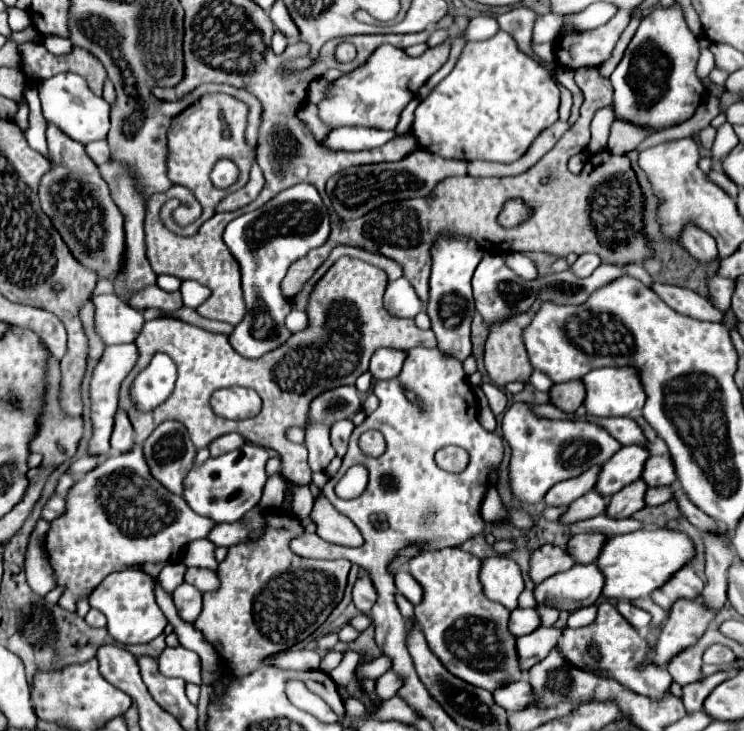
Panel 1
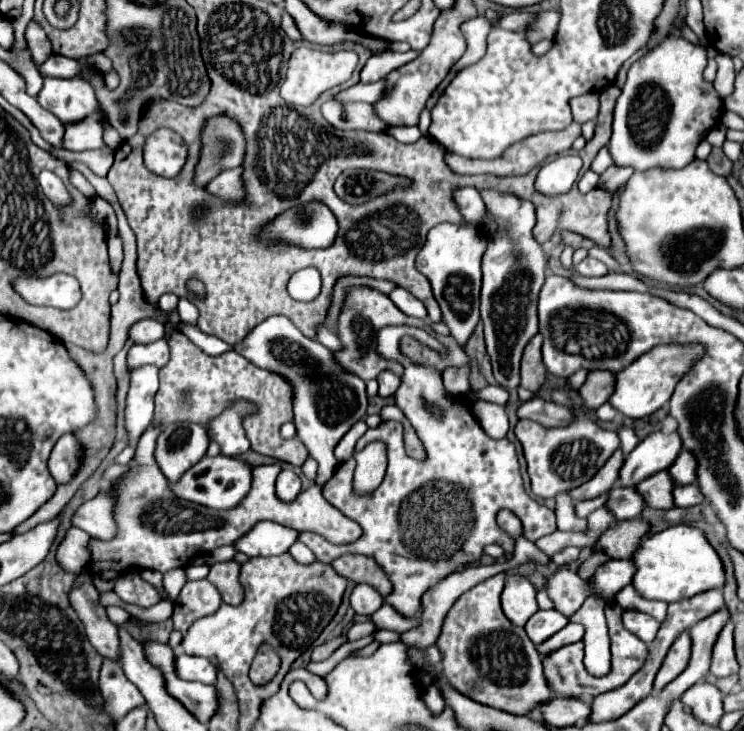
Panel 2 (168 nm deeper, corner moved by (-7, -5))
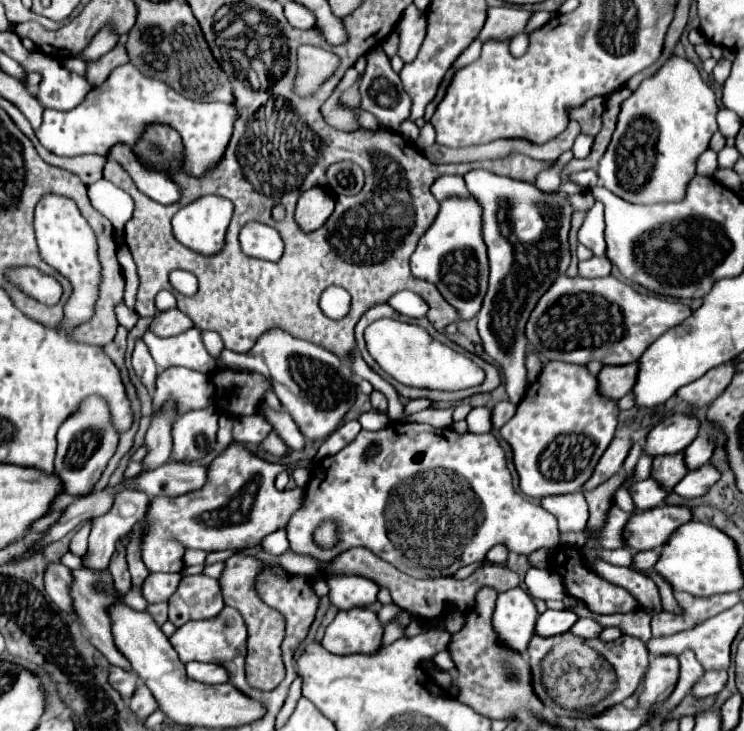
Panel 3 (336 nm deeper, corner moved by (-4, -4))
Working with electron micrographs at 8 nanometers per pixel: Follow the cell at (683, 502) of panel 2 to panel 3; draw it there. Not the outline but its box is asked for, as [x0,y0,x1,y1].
[674,463,720,497]

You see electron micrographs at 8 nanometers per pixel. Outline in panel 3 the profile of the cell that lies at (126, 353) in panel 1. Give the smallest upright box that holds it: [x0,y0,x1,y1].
[144,327,216,373]

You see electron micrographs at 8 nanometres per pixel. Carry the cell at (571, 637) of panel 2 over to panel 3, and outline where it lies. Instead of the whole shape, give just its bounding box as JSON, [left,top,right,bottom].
[570,617,604,639]

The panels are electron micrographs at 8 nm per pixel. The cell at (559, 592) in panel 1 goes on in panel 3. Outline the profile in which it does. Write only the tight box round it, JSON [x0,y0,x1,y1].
[634,551,660,569]

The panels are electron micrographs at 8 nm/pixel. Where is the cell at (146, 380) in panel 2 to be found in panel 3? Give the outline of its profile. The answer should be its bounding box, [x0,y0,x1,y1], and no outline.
[132,337,158,391]

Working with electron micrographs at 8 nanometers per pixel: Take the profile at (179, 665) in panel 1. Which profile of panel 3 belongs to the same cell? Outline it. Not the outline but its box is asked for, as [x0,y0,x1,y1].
[186,663,230,685]

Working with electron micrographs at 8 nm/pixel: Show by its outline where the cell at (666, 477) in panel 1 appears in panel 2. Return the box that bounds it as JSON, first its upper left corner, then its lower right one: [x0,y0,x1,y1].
[667,450,695,486]

